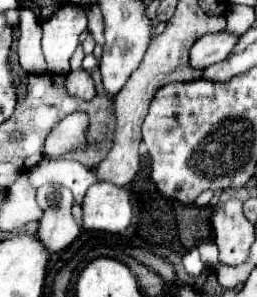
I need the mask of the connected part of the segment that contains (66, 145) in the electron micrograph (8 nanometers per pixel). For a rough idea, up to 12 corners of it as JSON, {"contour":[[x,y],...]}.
{"contour":[[86,113],[64,117],[46,137],[44,159],[88,147]]}

